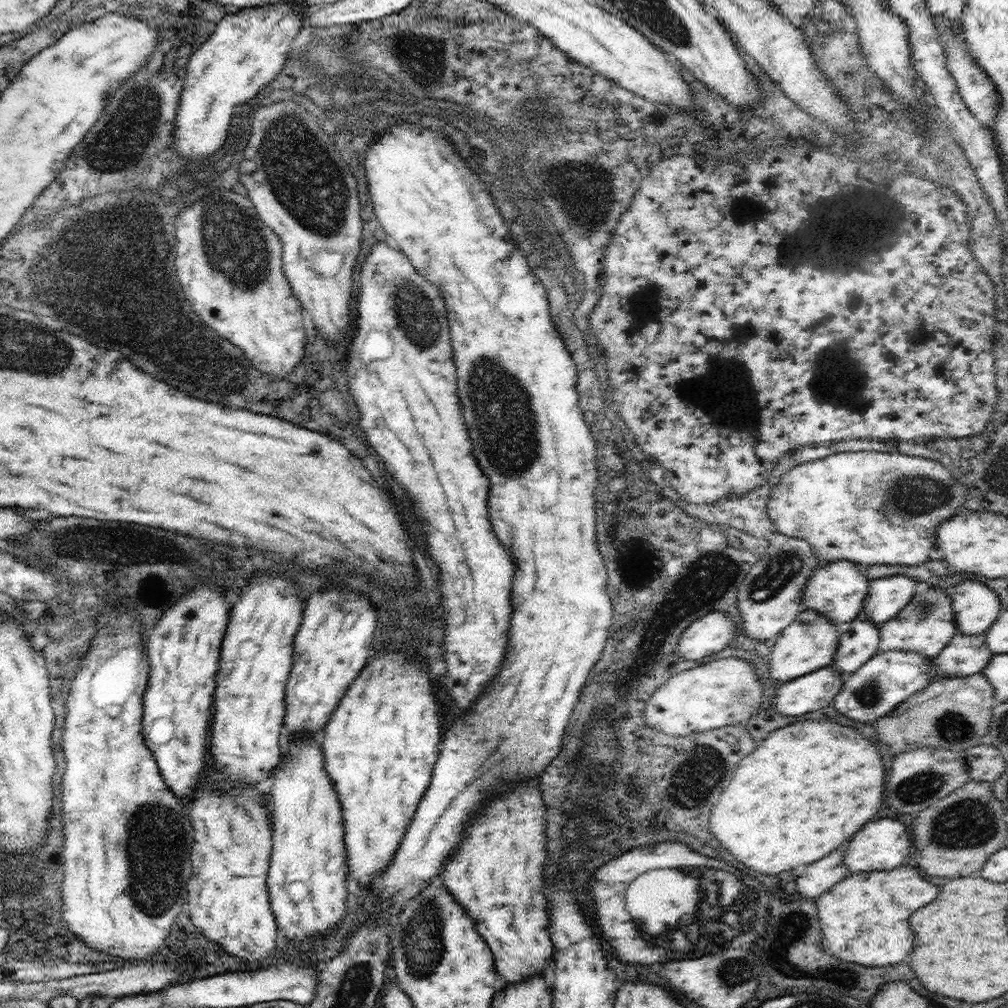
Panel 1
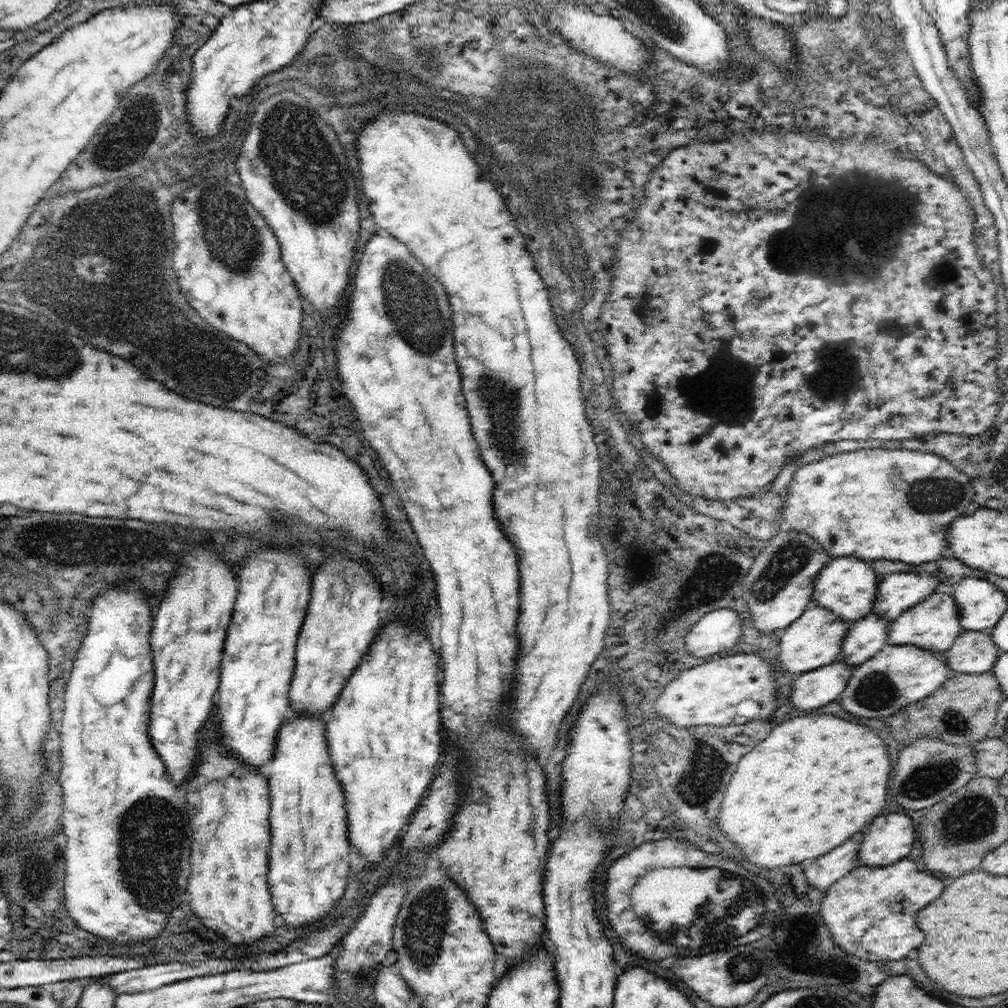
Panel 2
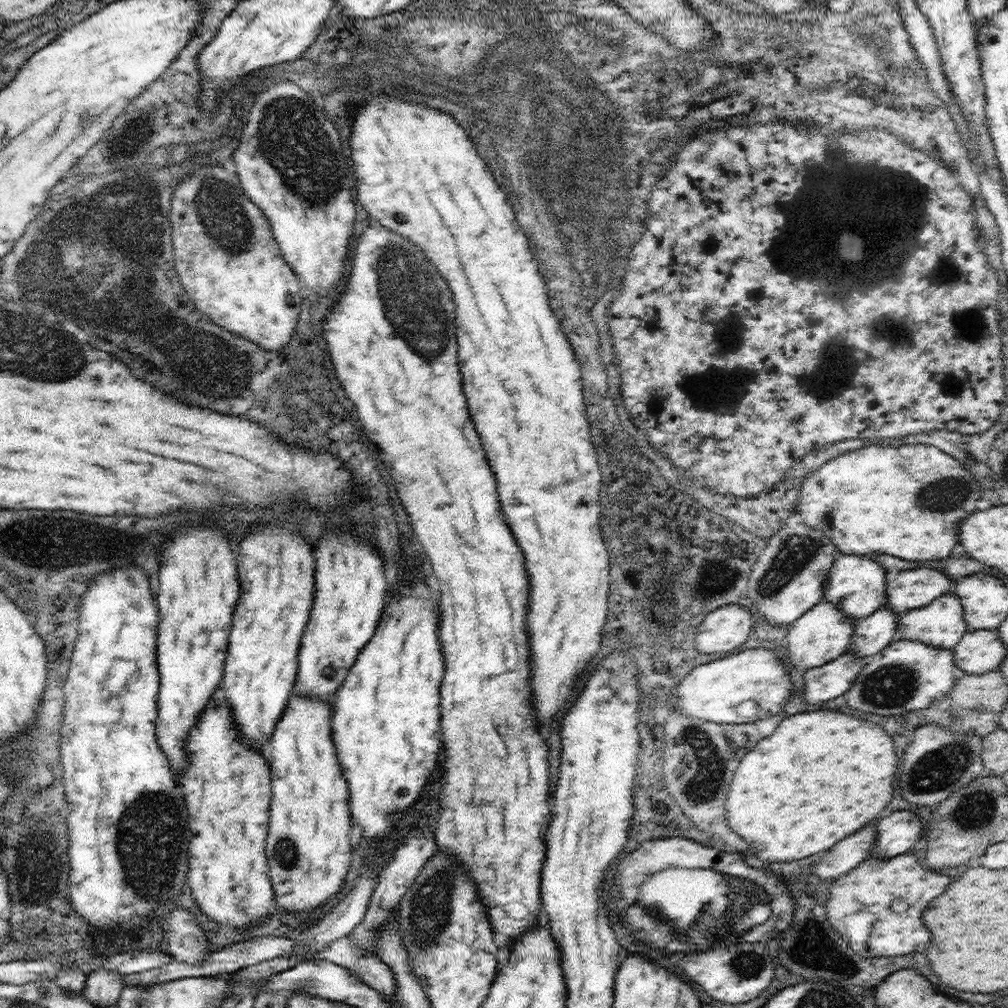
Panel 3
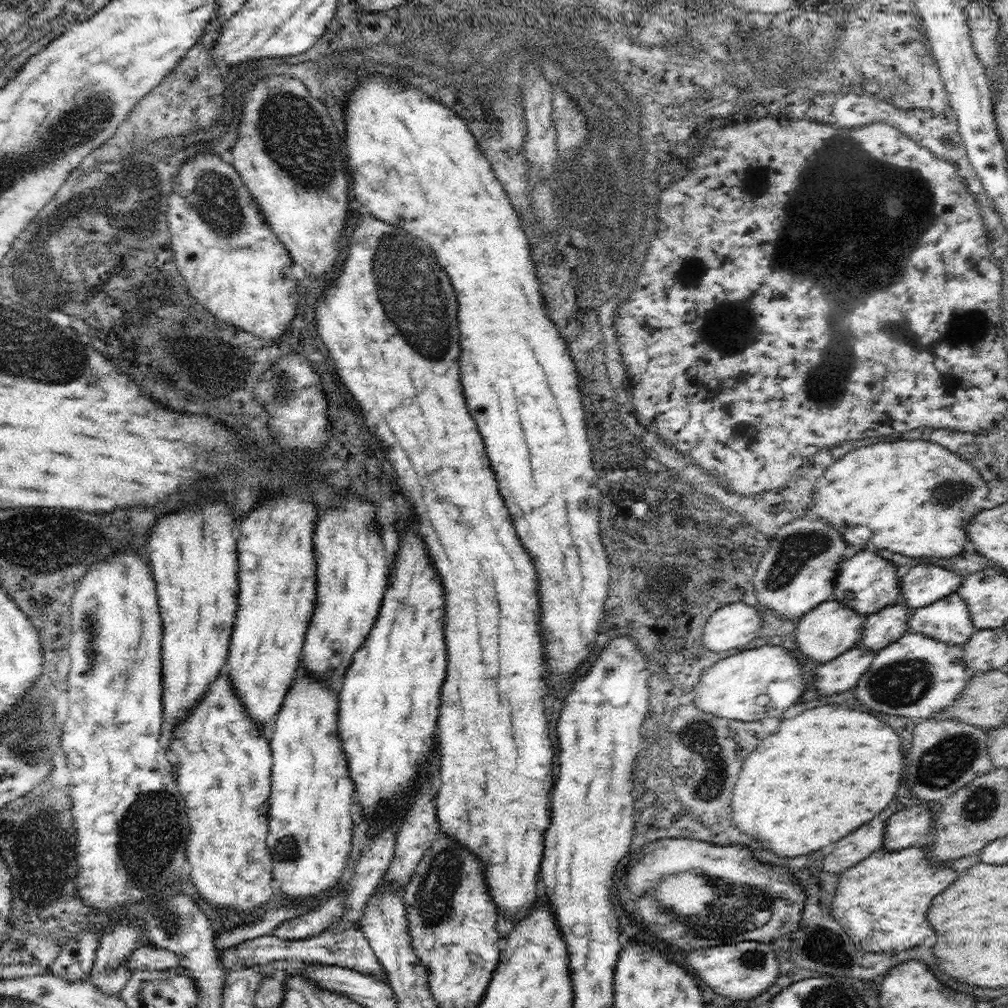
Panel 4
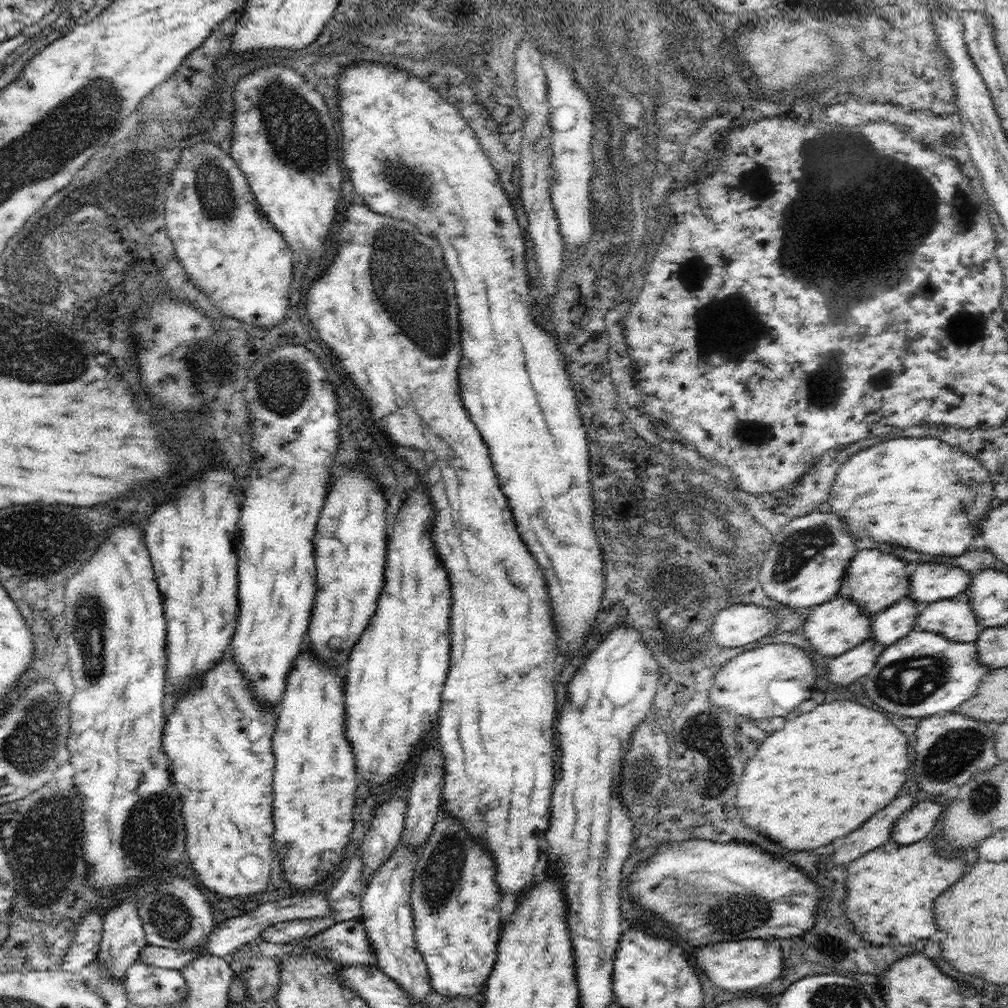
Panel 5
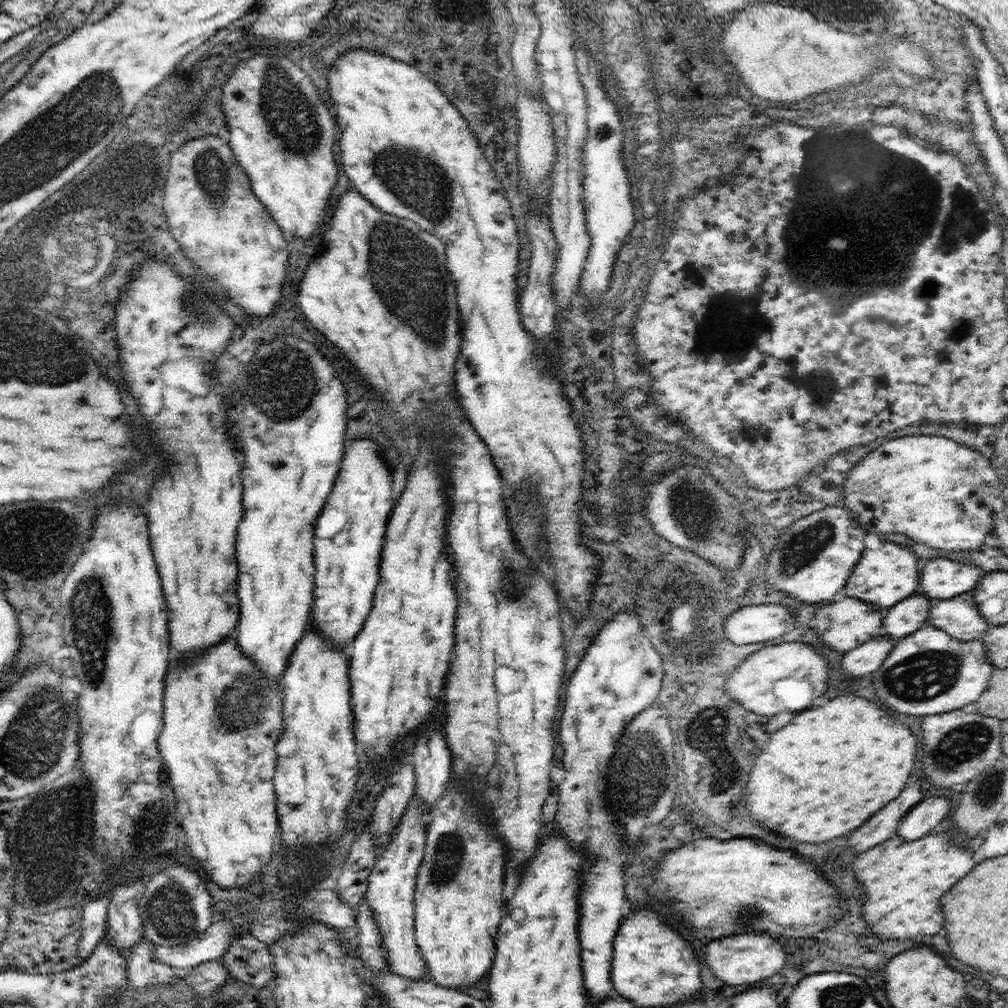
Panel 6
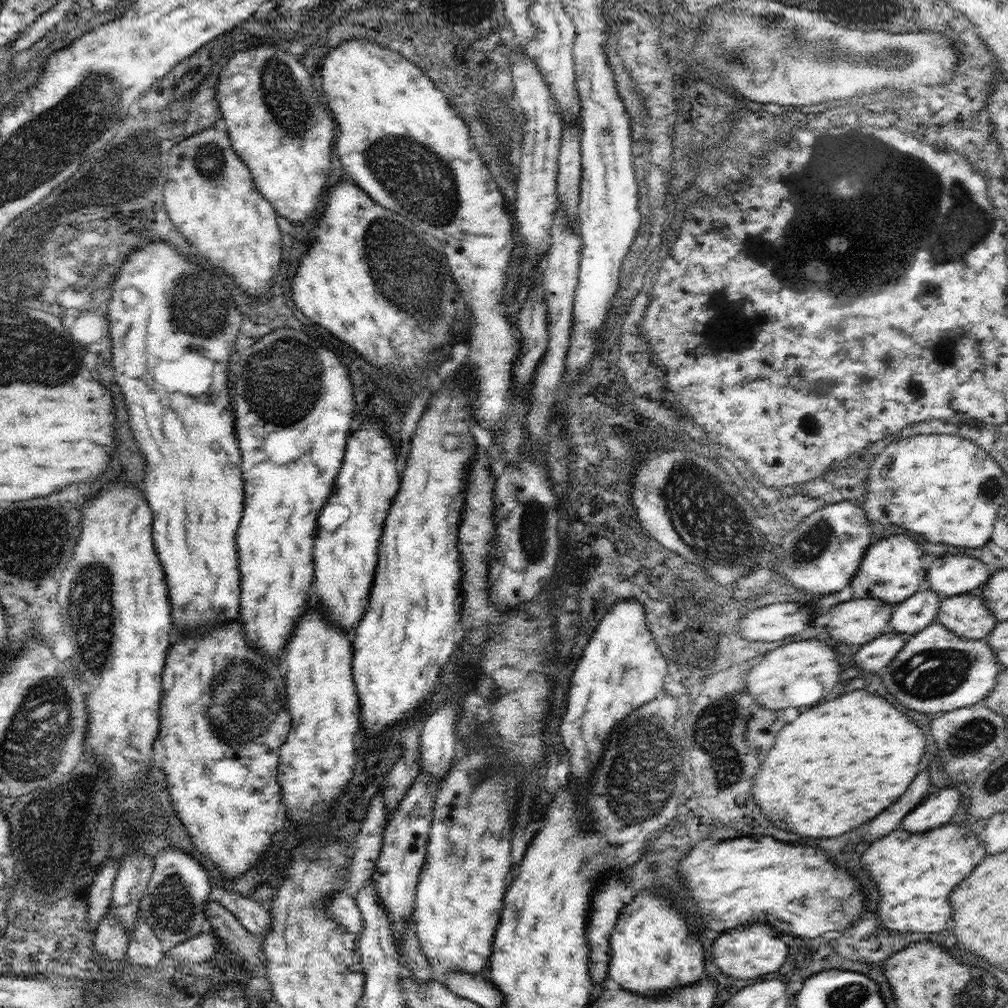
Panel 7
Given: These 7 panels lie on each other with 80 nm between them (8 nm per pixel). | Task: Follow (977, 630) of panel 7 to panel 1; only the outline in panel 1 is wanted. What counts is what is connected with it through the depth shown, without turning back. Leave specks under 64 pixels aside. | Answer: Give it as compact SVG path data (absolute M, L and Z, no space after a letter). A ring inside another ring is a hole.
M917 582L912 600L900 610L898 615L892 617L892 620L880 625L880 642L877 652L905 650L933 659L956 633L951 594L946 594L938 586L928 586L926 582Z

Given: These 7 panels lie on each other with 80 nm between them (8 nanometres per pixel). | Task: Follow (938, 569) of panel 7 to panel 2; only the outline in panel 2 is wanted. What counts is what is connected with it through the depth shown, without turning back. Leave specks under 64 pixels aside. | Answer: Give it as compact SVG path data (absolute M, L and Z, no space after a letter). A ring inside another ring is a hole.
M896 572L885 575L877 586L875 603L871 612L883 614L888 621L895 621L904 611L936 591L938 580L930 574Z

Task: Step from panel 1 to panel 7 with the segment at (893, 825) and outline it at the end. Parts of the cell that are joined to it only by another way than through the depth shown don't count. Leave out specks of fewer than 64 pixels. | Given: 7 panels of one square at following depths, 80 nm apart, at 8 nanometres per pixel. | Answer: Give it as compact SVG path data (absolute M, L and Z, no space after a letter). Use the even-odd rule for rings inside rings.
M938 783L938 792L928 796L916 810L904 818L908 832L926 832L946 824L959 808L962 795L954 787Z

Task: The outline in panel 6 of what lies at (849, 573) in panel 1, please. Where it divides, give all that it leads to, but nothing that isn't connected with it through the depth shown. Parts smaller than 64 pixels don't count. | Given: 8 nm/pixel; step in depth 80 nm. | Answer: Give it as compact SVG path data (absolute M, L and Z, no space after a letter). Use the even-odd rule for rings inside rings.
M882 543L878 550L864 549L845 584L846 596L875 606L885 617L890 608L919 590L920 566L918 557L908 547L895 543Z

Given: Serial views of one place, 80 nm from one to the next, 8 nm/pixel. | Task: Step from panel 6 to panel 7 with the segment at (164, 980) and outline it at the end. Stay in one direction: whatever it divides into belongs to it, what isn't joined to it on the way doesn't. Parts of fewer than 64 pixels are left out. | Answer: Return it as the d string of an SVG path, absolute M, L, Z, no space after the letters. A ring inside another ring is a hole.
M138 912L134 933L129 936L127 948L127 960L132 966L156 966L165 956L164 946L152 931L152 927L146 924L144 915Z

